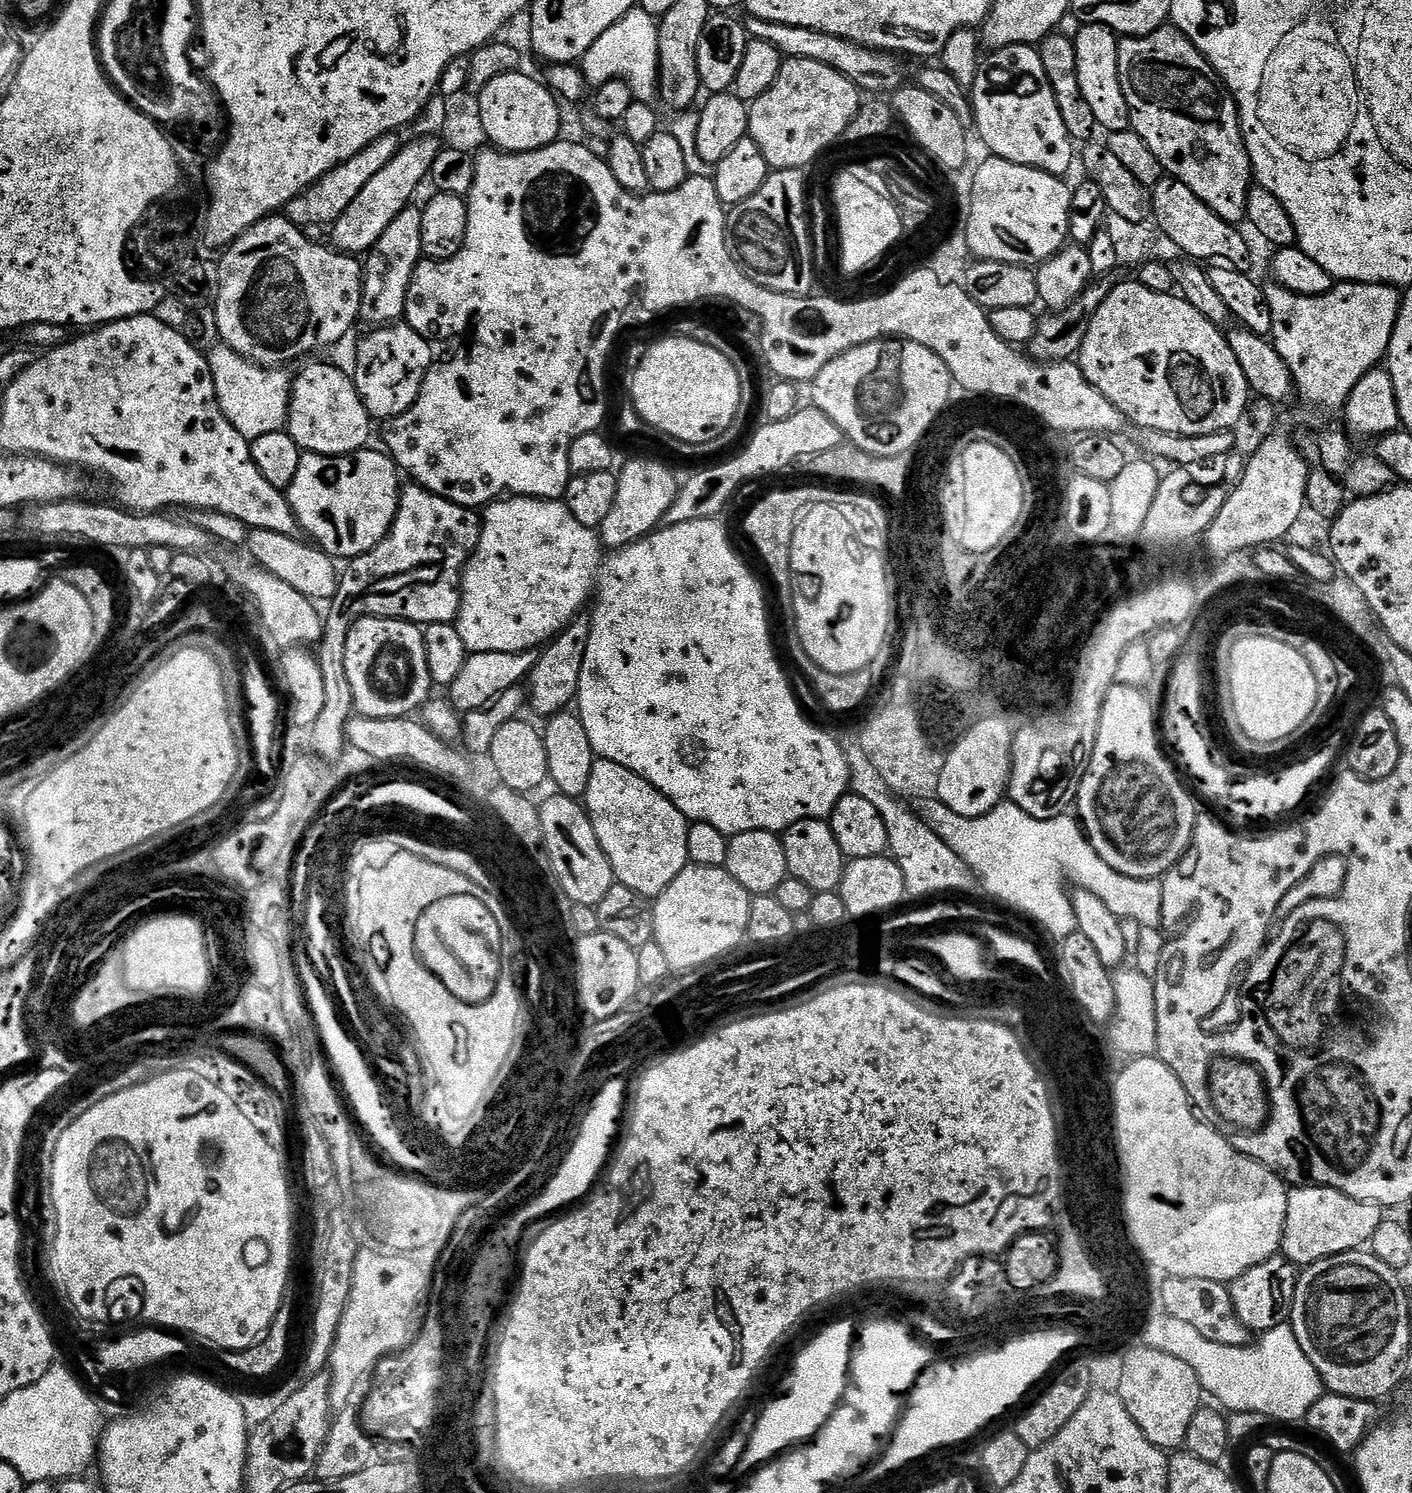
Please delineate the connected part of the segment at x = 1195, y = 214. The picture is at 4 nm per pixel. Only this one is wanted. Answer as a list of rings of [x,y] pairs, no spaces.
[[[1165,178],[1159,180],[1151,189],[1152,220],[1155,227],[1164,231],[1164,236],[1176,248],[1181,248],[1185,257],[1196,262],[1223,262],[1234,269],[1244,270],[1249,267],[1245,239],[1239,234],[1237,225],[1227,224],[1186,182]]]

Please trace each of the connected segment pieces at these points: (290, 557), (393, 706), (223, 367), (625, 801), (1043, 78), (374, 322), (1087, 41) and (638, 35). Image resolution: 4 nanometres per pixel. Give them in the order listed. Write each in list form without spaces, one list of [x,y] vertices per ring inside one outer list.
[[[257,528],[249,535],[246,548],[247,551],[252,551],[250,556],[255,563],[274,574],[274,578],[282,578],[282,582],[294,586],[294,590],[298,590],[298,594],[302,594],[307,600],[331,602],[340,589],[341,573],[338,568],[336,572],[337,561],[320,547],[311,543],[303,544],[302,541],[295,536],[274,534],[270,530]]]
[[[366,617],[355,622],[349,630],[349,636],[346,638],[344,670],[346,672],[346,678],[348,678],[350,682],[350,690],[353,691],[353,706],[355,711],[361,716],[369,716],[370,718],[398,718],[399,716],[405,718],[411,717],[413,713],[415,713],[412,711],[414,711],[416,707],[417,711],[421,706],[428,703],[430,699],[430,693],[428,693],[428,691],[433,691],[434,688],[432,675],[430,674],[430,666],[426,662],[424,628],[419,624],[410,623],[409,620],[390,620],[382,617]]]
[[[220,342],[217,345],[213,352],[207,353],[208,365],[218,394],[218,406],[222,414],[226,414],[230,426],[250,442],[262,438],[262,434],[285,431],[293,386],[290,376],[284,373],[287,371],[261,368],[227,344]]]
[[[598,758],[591,768],[587,794],[583,796],[582,802],[617,883],[652,900],[663,893],[674,877],[687,867],[689,859],[686,834],[690,822],[665,795],[632,770],[627,770],[616,762]]]
[[[1015,44],[989,51],[987,55],[988,57],[985,55],[979,61],[976,77],[970,87],[975,134],[980,135],[981,142],[989,148],[987,151],[991,155],[1006,162],[1014,162],[1018,166],[1037,168],[1051,176],[1067,177],[1067,172],[1072,168],[1074,141],[1062,122],[1061,111],[1055,102],[1039,51],[1030,44]]]
[[[409,206],[390,222],[390,226],[386,226],[386,230],[378,238],[376,245],[368,251],[362,264],[364,285],[360,320],[368,323],[369,329],[385,328],[404,320],[404,293],[408,291],[408,279],[420,265],[423,256],[420,208]]]
[[[1085,23],[1074,34],[1077,78],[1082,96],[1094,113],[1097,127],[1105,133],[1125,132],[1130,127],[1129,106],[1122,94],[1121,80],[1118,78],[1117,35],[1105,25]]]
[[[639,6],[627,12],[610,30],[606,30],[586,50],[582,59],[584,79],[589,85],[599,86],[611,80],[618,80],[637,101],[652,102],[657,99],[658,85],[656,83],[658,54],[658,20]]]

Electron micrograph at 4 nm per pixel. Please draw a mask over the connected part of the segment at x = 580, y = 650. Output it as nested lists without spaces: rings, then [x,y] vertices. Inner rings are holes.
[[[579,613],[560,634],[541,651],[538,662],[528,677],[528,704],[530,708],[547,718],[565,711],[574,701],[580,675],[583,672],[585,652],[588,649],[591,615]],[[530,684],[530,686],[529,686]]]

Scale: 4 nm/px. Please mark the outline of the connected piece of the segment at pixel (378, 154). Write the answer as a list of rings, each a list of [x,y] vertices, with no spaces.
[[[389,134],[370,142],[370,146],[366,146],[361,152],[354,154],[354,158],[342,162],[334,170],[327,172],[318,182],[311,184],[305,192],[295,196],[286,209],[289,222],[298,224],[301,228],[309,226],[310,223],[318,223],[323,226],[335,224],[337,218],[342,214],[342,210],[346,210],[346,206],[350,206],[350,202],[354,202],[354,198],[358,198],[358,190],[362,190],[362,186],[366,186],[366,182],[370,182],[370,178],[378,170],[382,170],[382,166],[386,166],[386,162],[390,162],[390,158],[394,158],[394,154],[400,152],[402,147],[400,138],[399,135]]]

